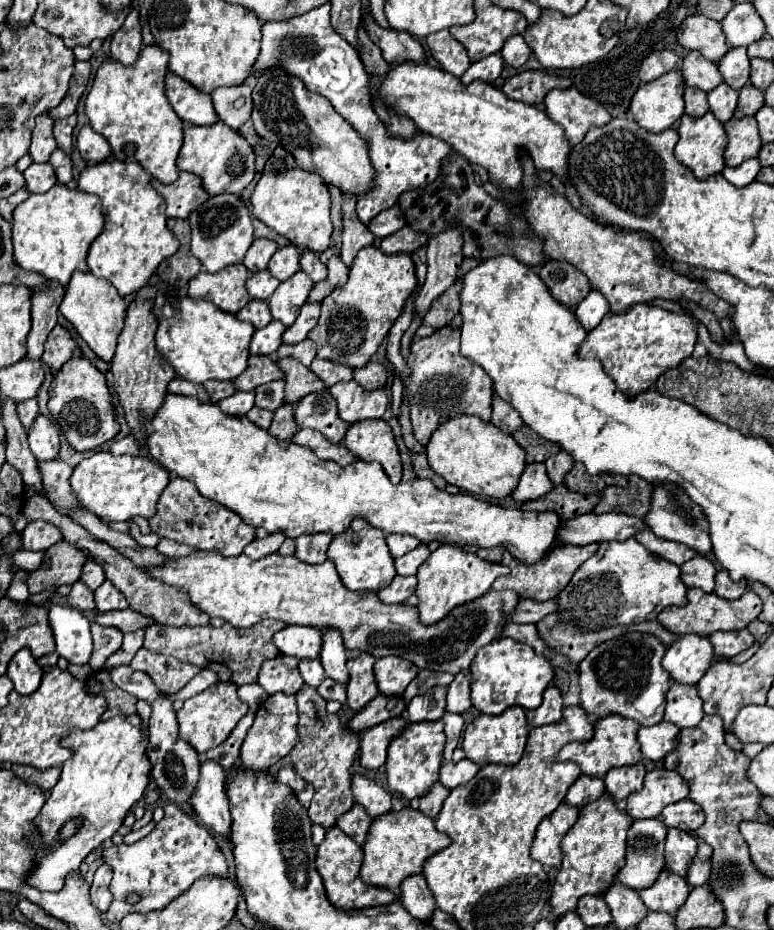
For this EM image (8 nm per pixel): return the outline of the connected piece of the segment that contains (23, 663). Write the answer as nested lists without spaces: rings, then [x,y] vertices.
[[[22,648],[10,660],[6,674],[14,682],[14,690],[20,694],[32,694],[40,686],[40,680],[42,680],[42,670],[28,648]]]

